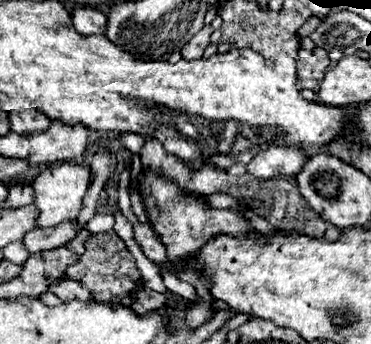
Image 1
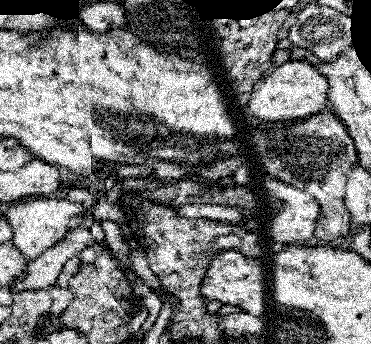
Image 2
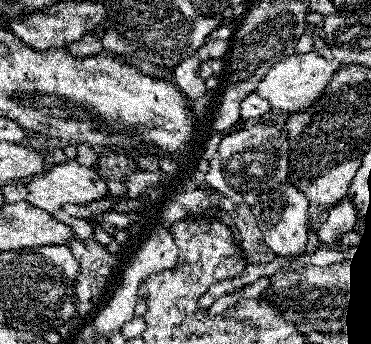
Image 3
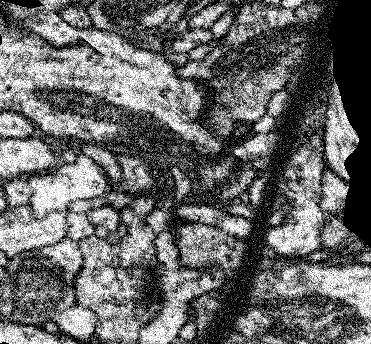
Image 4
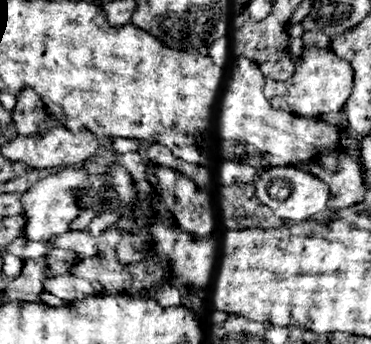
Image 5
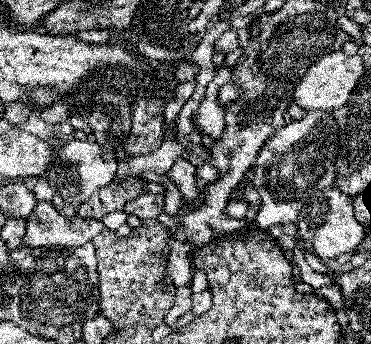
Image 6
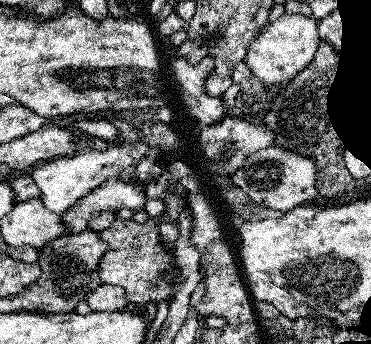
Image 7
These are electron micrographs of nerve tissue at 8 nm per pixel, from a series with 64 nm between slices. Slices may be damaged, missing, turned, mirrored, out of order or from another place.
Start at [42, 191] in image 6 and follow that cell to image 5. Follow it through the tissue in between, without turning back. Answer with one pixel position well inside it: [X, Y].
[5, 205]

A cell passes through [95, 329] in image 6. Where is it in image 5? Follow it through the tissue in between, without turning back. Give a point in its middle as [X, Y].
[70, 288]

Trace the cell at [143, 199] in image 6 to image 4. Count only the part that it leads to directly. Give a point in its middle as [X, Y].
[110, 217]

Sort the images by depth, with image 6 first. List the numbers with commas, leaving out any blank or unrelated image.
6, 3, 4, 7, 2, 1, 5

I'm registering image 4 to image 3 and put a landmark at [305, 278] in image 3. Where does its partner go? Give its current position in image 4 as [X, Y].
[303, 284]

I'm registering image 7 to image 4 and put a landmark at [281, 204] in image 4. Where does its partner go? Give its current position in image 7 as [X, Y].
[274, 170]

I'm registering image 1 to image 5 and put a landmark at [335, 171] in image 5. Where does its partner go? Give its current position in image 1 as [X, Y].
[370, 161]

